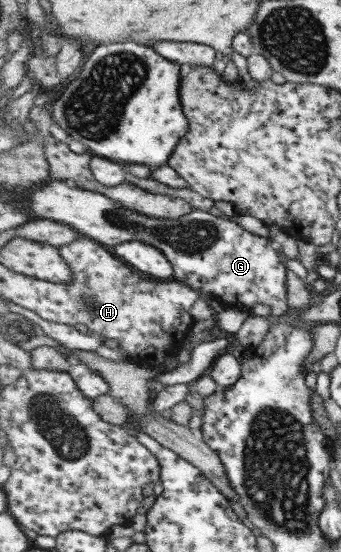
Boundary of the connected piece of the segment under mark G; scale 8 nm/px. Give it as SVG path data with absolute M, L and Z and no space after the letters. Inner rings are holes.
M49 179L42 185L42 187L38 187L30 193L28 208L29 211L31 211L31 214L34 214L35 219L52 219L68 224L70 227L78 230L81 235L89 236L101 244L117 246L128 241L144 241L144 243L150 243L150 245L158 247L158 249L160 249L160 251L162 251L162 253L164 253L164 255L166 255L166 257L168 257L168 259L171 261L175 268L174 279L184 281L186 285L192 285L195 290L199 289L201 292L208 294L210 297L220 300L221 303L229 305L229 307L247 311L250 316L259 312L264 312L263 309L265 309L265 307L270 307L270 315L272 318L275 315L282 315L282 313L286 313L286 309L288 309L288 271L286 271L286 267L280 259L278 251L276 251L276 244L274 244L274 241L272 241L269 237L259 237L258 235L254 235L254 233L250 233L250 231L246 231L244 227L240 227L240 225L238 225L238 223L232 218L230 219L222 216L216 217L216 215L212 215L212 213L208 213L206 210L195 210L188 216L183 216L178 219L149 217L144 213L133 211L132 209L129 209L129 207L127 209L126 206L122 206L120 202L116 202L114 198L110 198L106 196L106 194L98 192L98 190L87 190L80 187L73 187L72 185L66 183L66 181L56 179Z

